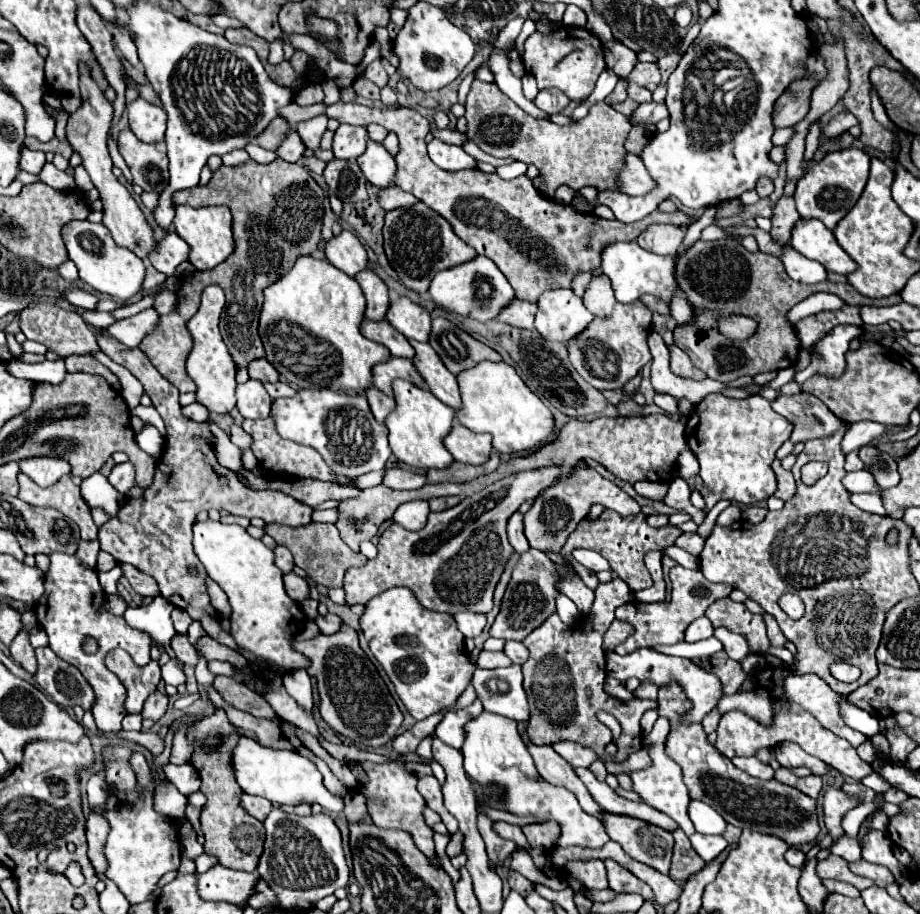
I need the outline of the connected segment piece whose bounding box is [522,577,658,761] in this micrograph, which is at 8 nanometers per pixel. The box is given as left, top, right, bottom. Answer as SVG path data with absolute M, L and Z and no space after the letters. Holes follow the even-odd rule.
M614 577L608 583L598 583L594 589L596 601L590 607L586 617L592 617L592 631L586 633L582 621L566 625L560 621L558 613L552 613L540 627L536 627L522 643L528 647L530 657L522 665L524 671L524 689L528 693L528 701L532 711L532 719L528 721L528 737L536 745L552 745L556 741L578 741L586 747L592 747L600 757L624 761L630 753L642 749L642 729L640 717L648 709L658 709L658 701L632 697L628 701L614 699L604 691L606 679L606 653L602 649L602 635L614 621L614 611L620 605L626 605L634 599L628 585ZM596 711L610 711L622 727L618 739L614 739L612 731L598 721ZM608 743L616 743L616 755L608 755L604 749Z

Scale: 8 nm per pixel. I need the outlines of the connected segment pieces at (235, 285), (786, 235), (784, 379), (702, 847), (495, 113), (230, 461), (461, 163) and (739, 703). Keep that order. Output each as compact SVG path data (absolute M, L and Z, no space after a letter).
M252 159L238 167L222 165L204 187L192 187L174 195L176 205L226 205L232 211L232 233L236 249L220 265L210 271L194 271L178 279L176 309L168 315L160 315L160 321L152 333L148 333L140 349L148 355L152 365L166 377L180 393L196 391L192 377L184 365L192 351L193 339L186 329L186 323L198 311L200 295L204 287L218 285L226 293L226 307L220 319L220 333L232 355L236 367L248 367L250 361L264 357L264 347L258 337L258 317L264 301L264 287L276 283L284 273L292 269L300 255L310 255L320 241L320 227L324 215L324 191L312 179L306 167L298 163L284 163L276 159L268 165L260 165Z
M782 195L778 199L778 203L772 209L772 241L786 245L790 241L790 233L792 233L792 223L796 223L796 219L800 219L796 207L794 207L794 197L792 195Z
M790 367L790 369L780 371L780 373L778 373L778 377L776 377L776 379L774 379L774 381L772 381L768 387L772 387L772 389L776 389L776 391L778 391L778 389L780 389L784 383L788 383L788 381L792 381L792 379L794 379L796 371L798 371L796 367Z
M694 833L692 837L690 837L690 841L692 841L692 847L696 849L696 853L704 859L704 861L712 861L712 859L716 859L726 847L728 847L728 843L726 843L726 839L722 837L722 835L700 835L700 833Z
M474 79L466 99L464 117L468 121L468 139L474 141L484 153L536 165L542 179L540 193L548 199L554 197L554 191L560 185L568 185L574 191L584 185L616 191L612 187L612 175L620 171L620 151L626 151L624 139L632 125L628 123L628 117L614 111L604 101L594 103L584 119L560 127L548 119L530 117L510 97L506 97L496 83Z
M212 422L210 428L216 436L216 439L218 439L218 445L214 447L214 453L216 459L218 459L218 463L220 463L222 467L226 467L226 469L232 469L232 471L242 469L240 449L238 449L236 445L232 445L232 441L228 439L228 435L226 435L222 429L218 429L215 423Z
M436 137L428 143L428 155L438 167L442 167L446 171L458 171L458 169L464 169L464 167L476 167L476 159L470 157L462 147L444 143L444 141L436 139Z
M764 689L748 691L748 693L734 693L730 697L722 697L718 703L720 713L728 713L732 709L740 709L750 717L758 719L760 723L770 723L770 699Z

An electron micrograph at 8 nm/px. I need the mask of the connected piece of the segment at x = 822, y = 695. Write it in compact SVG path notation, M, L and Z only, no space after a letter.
M808 673L802 677L790 675L784 683L786 687L786 701L798 703L800 707L808 709L826 729L834 731L838 737L844 737L854 747L866 741L866 735L848 727L840 715L840 701L844 695L834 693L820 677Z

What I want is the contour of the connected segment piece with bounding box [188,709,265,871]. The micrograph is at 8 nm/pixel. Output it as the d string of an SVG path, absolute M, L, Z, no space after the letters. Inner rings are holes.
M216 709L216 713L212 717L204 717L202 721L198 721L198 725L190 731L190 739L196 743L196 753L194 753L194 767L200 773L202 785L200 791L208 797L202 815L200 815L200 823L202 823L202 833L206 837L204 843L204 851L218 857L220 865L228 867L228 869L240 869L240 871L256 871L258 867L258 859L262 855L264 849L265 830L262 821L250 817L238 803L240 803L240 787L232 775L232 767L228 765L228 751L232 751L232 747L236 745L238 735L234 733L236 729L230 725L226 713L222 709ZM208 735L224 735L224 745L220 745L216 751L212 753L202 753L200 743L208 737Z

